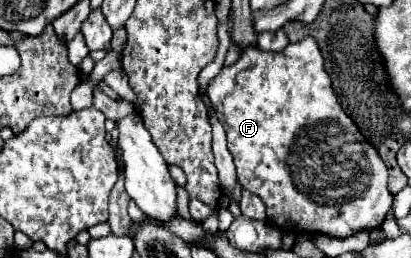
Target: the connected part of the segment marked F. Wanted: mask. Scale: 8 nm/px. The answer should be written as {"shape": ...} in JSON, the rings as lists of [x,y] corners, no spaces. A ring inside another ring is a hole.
{"shape":[[[311,36],[289,44],[281,52],[263,52],[257,46],[245,50],[233,66],[223,68],[209,82],[207,96],[227,132],[237,180],[243,190],[263,200],[273,224],[285,230],[349,238],[359,230],[373,230],[385,220],[393,202],[387,190],[387,166],[343,112],[323,68],[323,56]]]}

